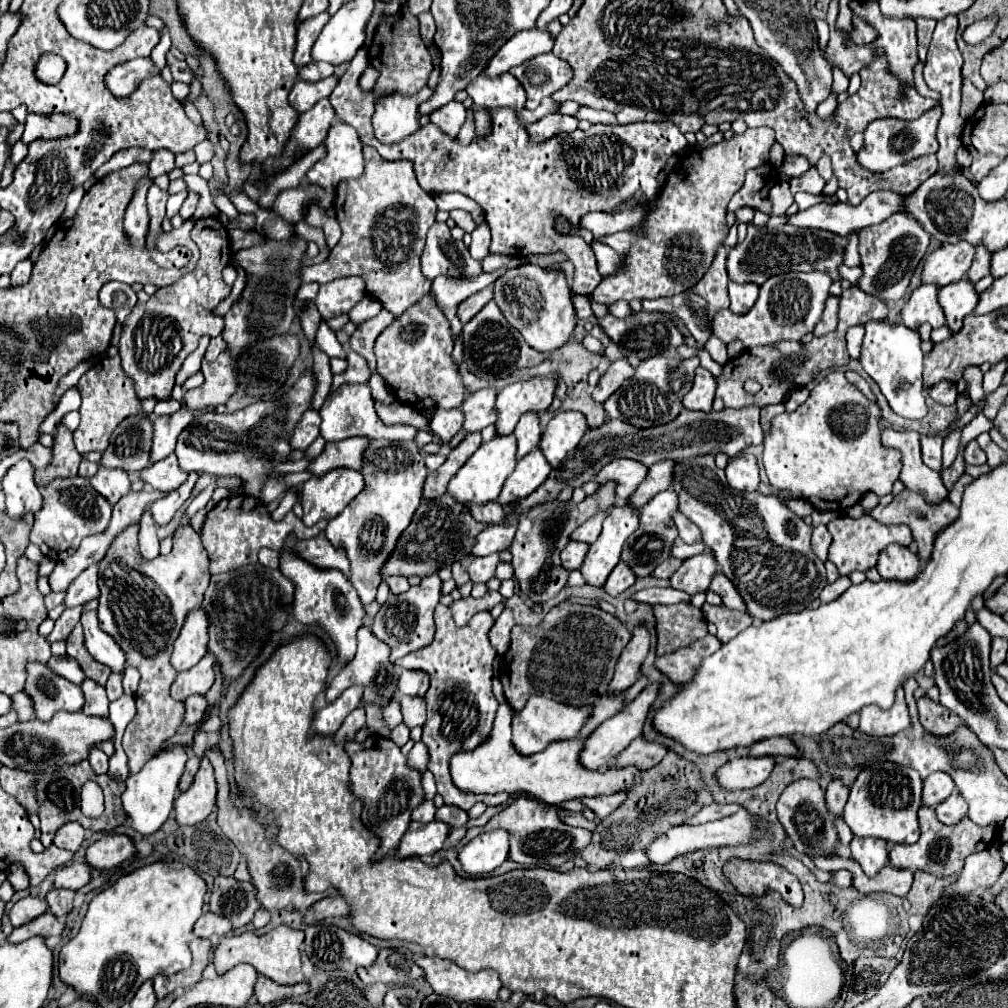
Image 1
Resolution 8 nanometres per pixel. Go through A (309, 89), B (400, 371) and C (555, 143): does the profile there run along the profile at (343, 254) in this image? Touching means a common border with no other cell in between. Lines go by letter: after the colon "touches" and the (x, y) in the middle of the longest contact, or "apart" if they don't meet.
A: apart
B: touches (412, 305)
C: touches (401, 159)

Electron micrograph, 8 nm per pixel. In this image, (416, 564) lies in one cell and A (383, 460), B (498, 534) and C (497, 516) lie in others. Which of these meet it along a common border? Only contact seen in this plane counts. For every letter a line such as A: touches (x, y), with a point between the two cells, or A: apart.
A: touches (397, 539)
B: touches (476, 537)
C: touches (477, 519)

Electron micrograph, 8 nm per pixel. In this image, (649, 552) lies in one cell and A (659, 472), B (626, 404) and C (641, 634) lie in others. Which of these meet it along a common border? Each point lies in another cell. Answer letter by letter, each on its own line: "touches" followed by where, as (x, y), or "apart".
A: touches (655, 495)
B: apart
C: apart

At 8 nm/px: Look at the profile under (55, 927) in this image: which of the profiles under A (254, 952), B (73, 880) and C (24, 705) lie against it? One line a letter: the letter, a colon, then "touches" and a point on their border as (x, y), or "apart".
A: apart
B: apart
C: apart

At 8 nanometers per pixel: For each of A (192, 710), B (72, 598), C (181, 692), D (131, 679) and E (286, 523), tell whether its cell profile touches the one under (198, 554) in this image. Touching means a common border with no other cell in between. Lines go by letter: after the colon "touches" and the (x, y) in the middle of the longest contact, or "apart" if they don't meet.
A: touches (184, 711)
B: touches (98, 581)
C: touches (170, 690)
D: touches (139, 675)
E: touches (206, 552)

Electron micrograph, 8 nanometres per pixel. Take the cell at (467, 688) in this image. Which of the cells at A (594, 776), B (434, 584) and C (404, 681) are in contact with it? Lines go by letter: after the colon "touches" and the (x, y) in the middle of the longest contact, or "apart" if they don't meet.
A: touches (474, 749)
B: touches (429, 642)
C: touches (424, 672)

